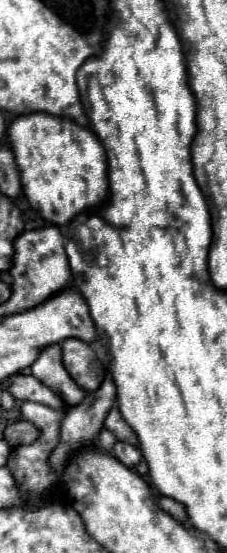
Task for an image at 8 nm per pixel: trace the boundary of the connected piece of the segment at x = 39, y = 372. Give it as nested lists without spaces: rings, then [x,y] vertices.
[[[59,346],[45,348],[39,354],[37,362],[33,362],[31,372],[37,380],[41,380],[55,394],[59,394],[67,406],[77,406],[83,402],[85,392],[69,378],[69,372],[65,370],[65,366],[61,362],[61,348]]]

